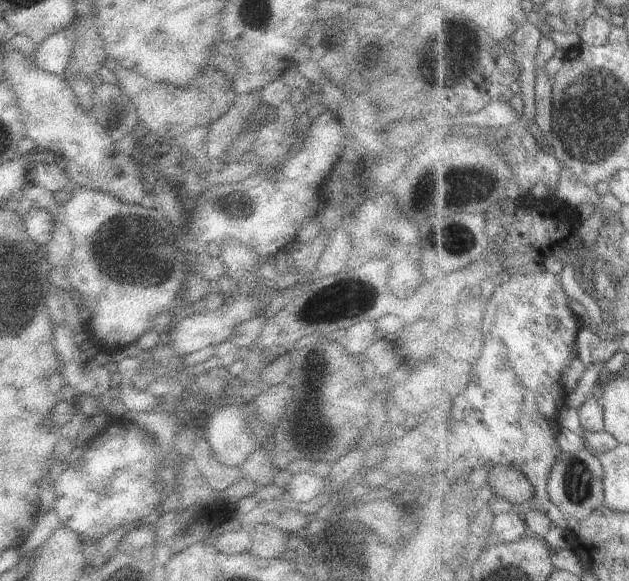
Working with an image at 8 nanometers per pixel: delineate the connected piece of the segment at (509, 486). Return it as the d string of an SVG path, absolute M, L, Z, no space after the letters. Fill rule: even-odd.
M496 465L488 470L488 473L494 496L509 500L518 508L528 505L533 499L534 483L518 466Z

